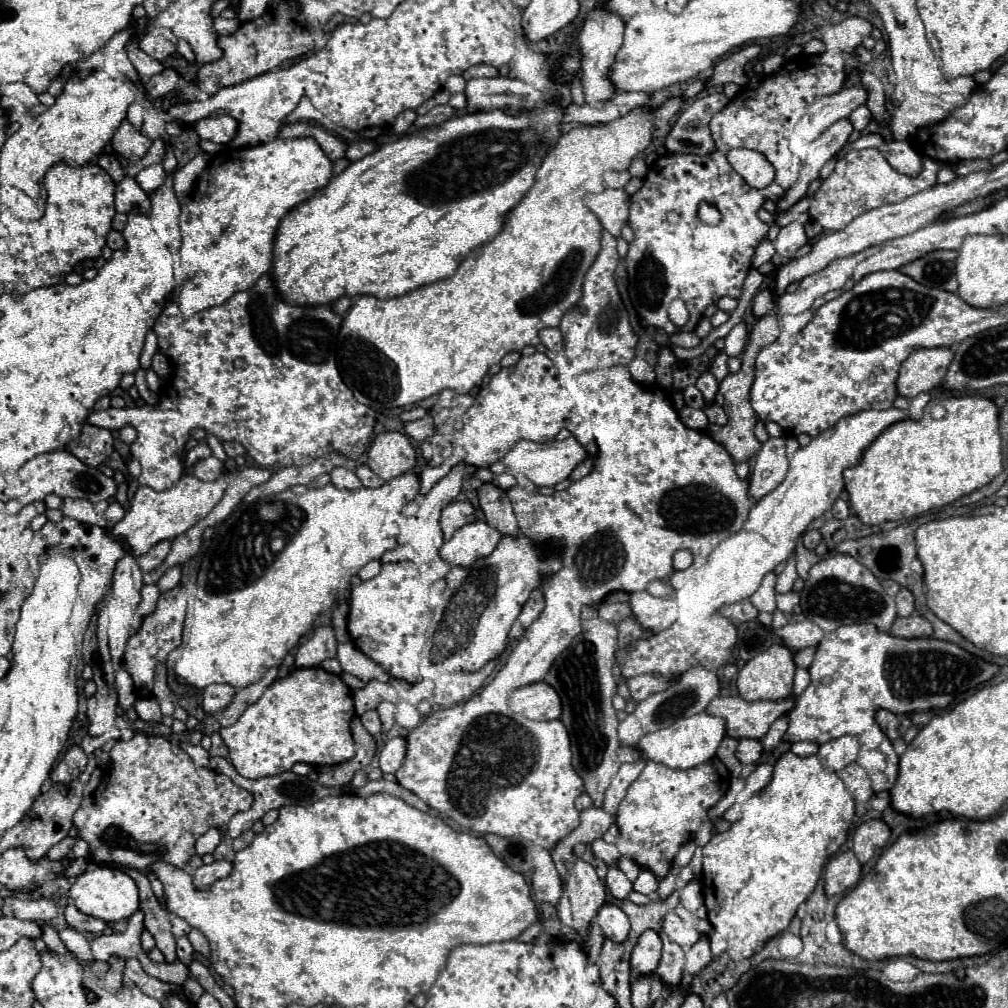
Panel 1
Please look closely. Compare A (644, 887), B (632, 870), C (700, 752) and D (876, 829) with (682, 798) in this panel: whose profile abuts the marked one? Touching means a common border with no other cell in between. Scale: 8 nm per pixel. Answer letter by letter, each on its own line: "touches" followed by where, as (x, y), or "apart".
A: touches (652, 871)
B: touches (633, 860)
C: touches (678, 768)
D: apart

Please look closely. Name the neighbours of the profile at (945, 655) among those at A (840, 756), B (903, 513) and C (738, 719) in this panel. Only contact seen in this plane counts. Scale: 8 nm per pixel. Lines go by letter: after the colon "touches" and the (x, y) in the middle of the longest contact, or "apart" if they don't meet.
A: touches (850, 735)
B: apart
C: touches (793, 707)

